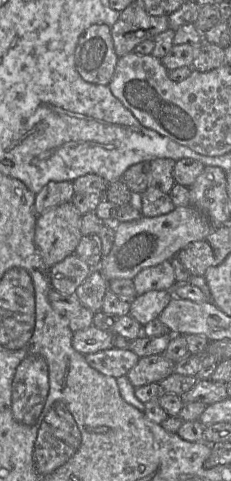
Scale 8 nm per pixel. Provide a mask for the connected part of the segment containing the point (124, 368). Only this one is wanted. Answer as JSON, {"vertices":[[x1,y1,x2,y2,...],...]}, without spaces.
{"vertices":[[110,348,85,355,85,359,98,372,119,378,127,375,140,357,129,349]]}

